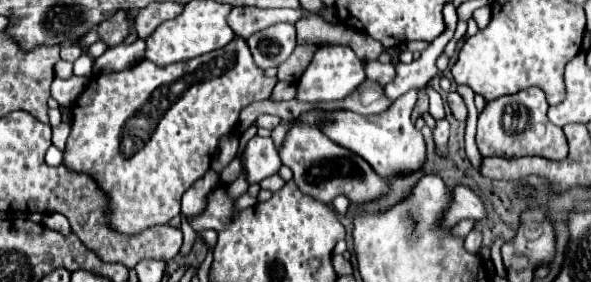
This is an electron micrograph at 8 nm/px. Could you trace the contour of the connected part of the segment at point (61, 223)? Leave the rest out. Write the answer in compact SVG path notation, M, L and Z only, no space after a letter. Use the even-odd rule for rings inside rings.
M53 213L51 216L49 214L44 215L42 222L47 227L57 230L65 236L72 232L67 218L60 213Z

